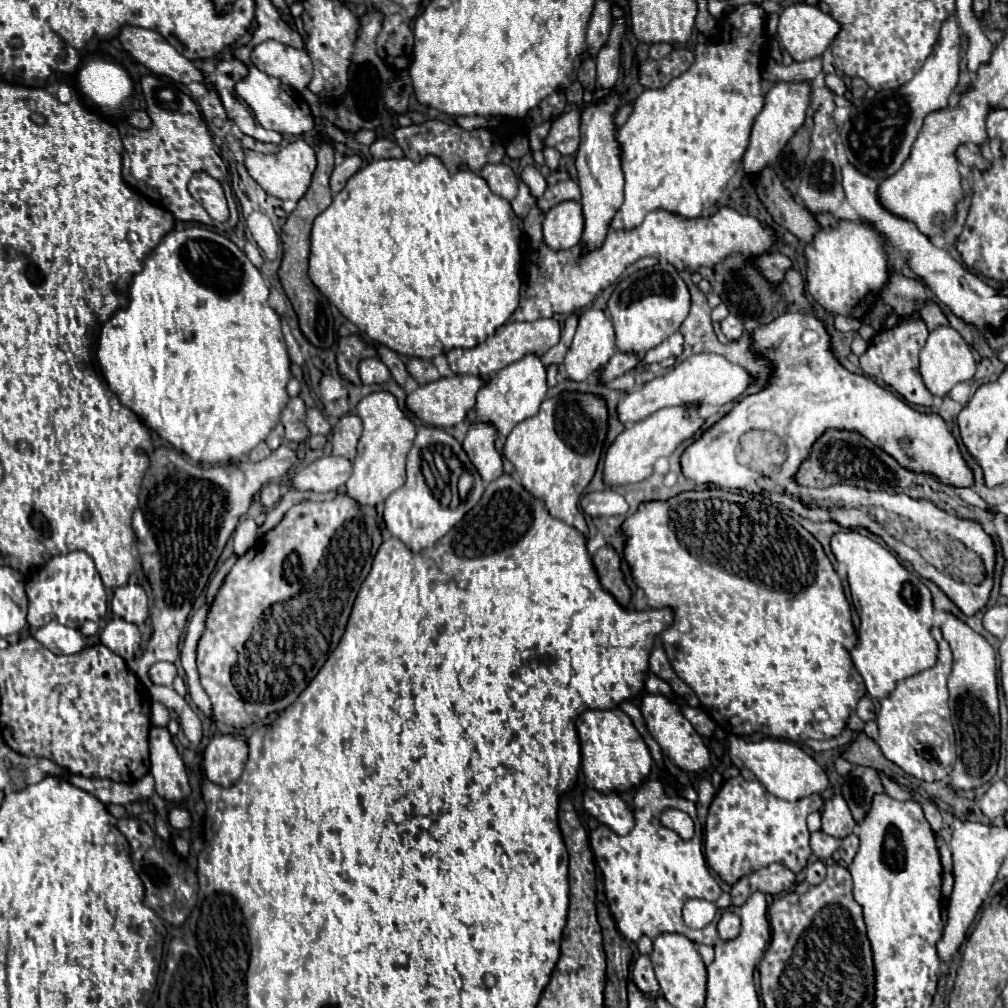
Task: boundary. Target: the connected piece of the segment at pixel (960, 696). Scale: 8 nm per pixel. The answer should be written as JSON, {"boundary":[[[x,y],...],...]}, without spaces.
{"boundary":[[[949,614],[947,622],[941,626],[941,632],[953,652],[953,670],[949,676],[949,706],[951,706],[951,722],[957,738],[957,762],[953,766],[949,786],[955,792],[975,790],[987,784],[997,772],[997,760],[1001,748],[997,660],[989,642],[981,634],[973,632],[959,618]]]}

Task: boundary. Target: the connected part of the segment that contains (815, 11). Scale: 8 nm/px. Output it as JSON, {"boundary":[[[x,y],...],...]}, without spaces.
{"boundary":[[[797,2],[797,4],[787,6],[781,12],[777,36],[779,36],[779,42],[781,42],[783,49],[791,54],[791,58],[795,62],[803,62],[803,60],[811,60],[811,58],[823,56],[823,52],[831,48],[831,44],[833,44],[833,40],[835,40],[839,30],[841,30],[841,26],[829,14],[821,12],[817,6],[811,6],[811,4],[805,4],[805,2]]]}

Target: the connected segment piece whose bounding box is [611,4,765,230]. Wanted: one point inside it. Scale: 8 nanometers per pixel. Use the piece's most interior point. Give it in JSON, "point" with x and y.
{"point":[683,142]}

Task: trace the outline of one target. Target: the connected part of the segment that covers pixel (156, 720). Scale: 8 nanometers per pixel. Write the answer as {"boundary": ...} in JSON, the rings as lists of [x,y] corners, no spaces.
{"boundary":[[[151,705],[151,724],[165,726],[169,722],[169,710],[164,705]]]}

